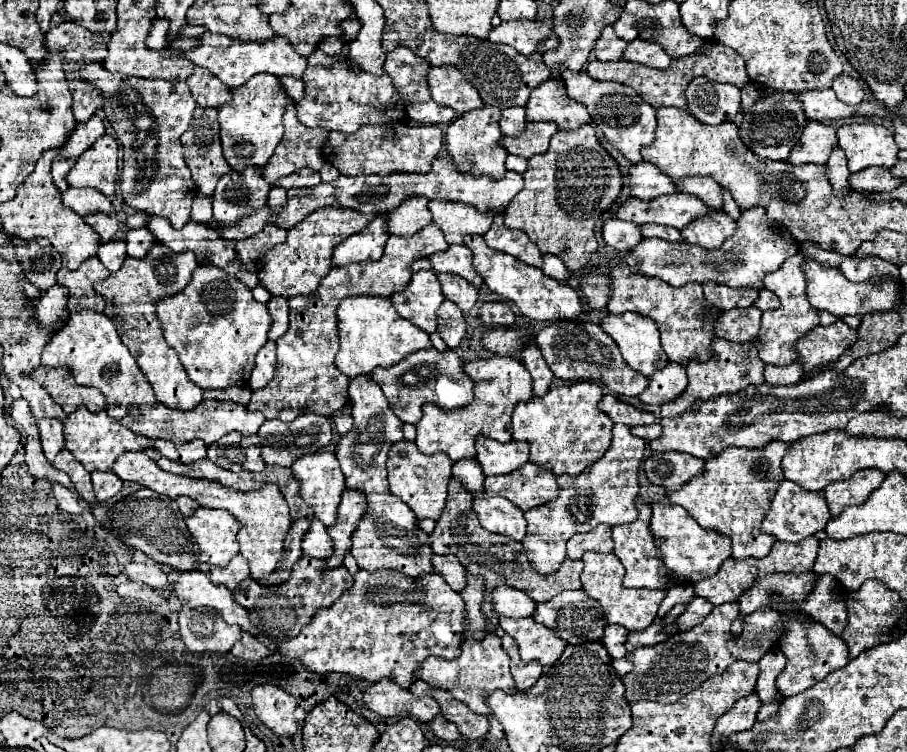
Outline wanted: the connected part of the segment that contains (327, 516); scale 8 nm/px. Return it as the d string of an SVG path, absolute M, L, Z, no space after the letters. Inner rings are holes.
M316 452L298 458L292 466L294 478L300 482L300 496L314 508L314 516L332 526L344 492L344 474L334 452Z

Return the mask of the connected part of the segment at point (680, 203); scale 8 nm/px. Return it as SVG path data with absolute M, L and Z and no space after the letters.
M666 194L656 200L638 200L638 198L628 198L622 202L616 210L616 218L632 222L632 224L664 224L664 226L674 226L682 230L688 226L688 222L702 218L708 214L708 206L702 204L698 198L690 194Z

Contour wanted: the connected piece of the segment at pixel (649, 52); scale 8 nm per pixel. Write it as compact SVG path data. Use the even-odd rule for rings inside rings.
M634 40L626 46L622 60L626 62L638 62L644 64L648 68L668 68L670 66L670 56L664 52L664 48L660 48L658 44L652 42L644 42L644 40Z

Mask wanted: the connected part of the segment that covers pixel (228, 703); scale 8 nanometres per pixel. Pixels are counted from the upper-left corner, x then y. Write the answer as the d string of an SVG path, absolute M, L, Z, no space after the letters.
M220 698L220 704L222 704L222 710L224 710L224 712L228 712L230 716L234 716L234 718L236 718L240 724L246 724L246 722L244 722L242 712L238 710L238 706L236 706L236 704L234 704L230 698Z

